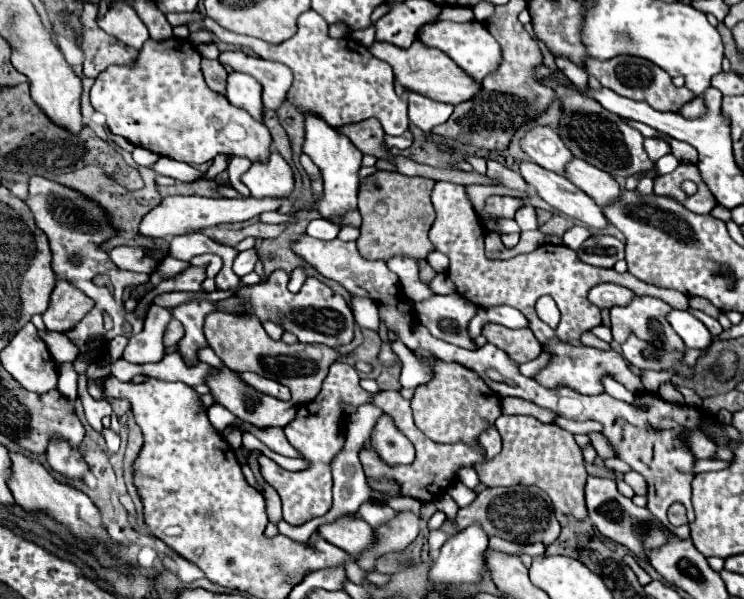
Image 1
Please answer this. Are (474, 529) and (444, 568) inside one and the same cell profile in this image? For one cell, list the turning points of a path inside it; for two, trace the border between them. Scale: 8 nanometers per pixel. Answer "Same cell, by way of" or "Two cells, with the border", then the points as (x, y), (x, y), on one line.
Same cell, by way of (460, 560)

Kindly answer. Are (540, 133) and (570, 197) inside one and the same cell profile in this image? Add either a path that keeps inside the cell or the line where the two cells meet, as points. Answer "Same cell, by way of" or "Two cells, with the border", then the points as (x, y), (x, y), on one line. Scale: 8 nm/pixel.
Two cells, with the border (526, 158), (529, 159), (529, 161), (535, 162), (536, 164), (538, 164), (538, 166), (541, 166), (546, 170), (556, 172), (556, 174), (564, 175)

